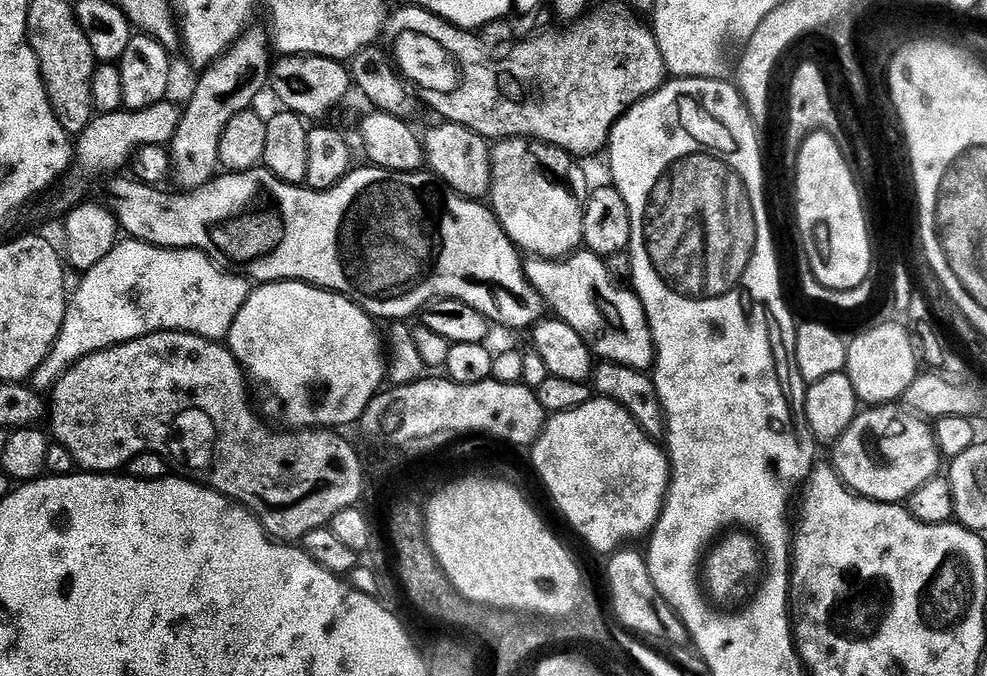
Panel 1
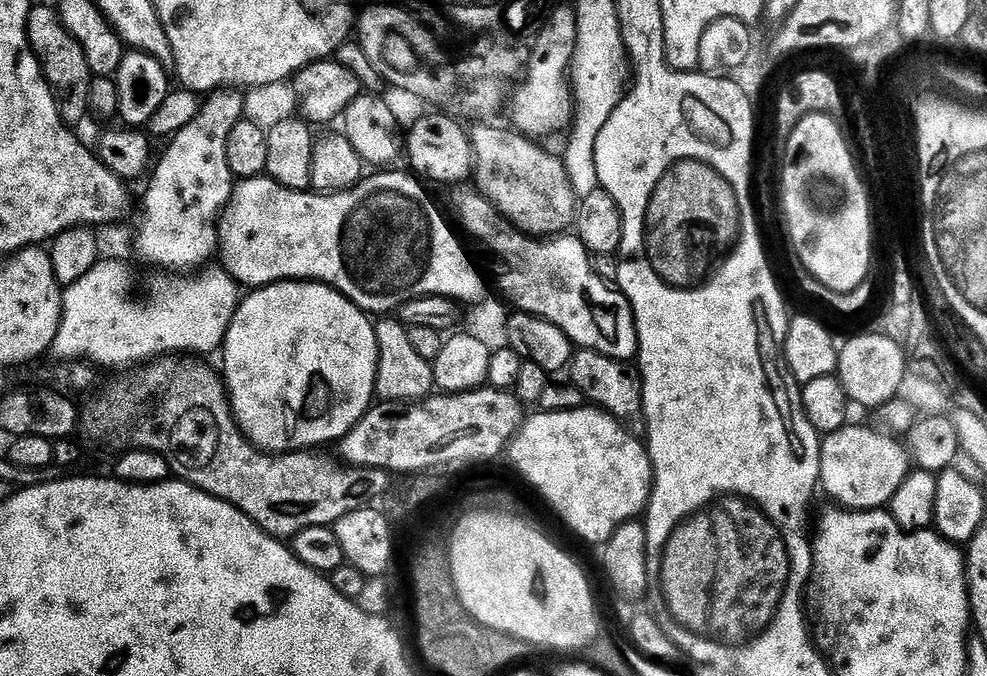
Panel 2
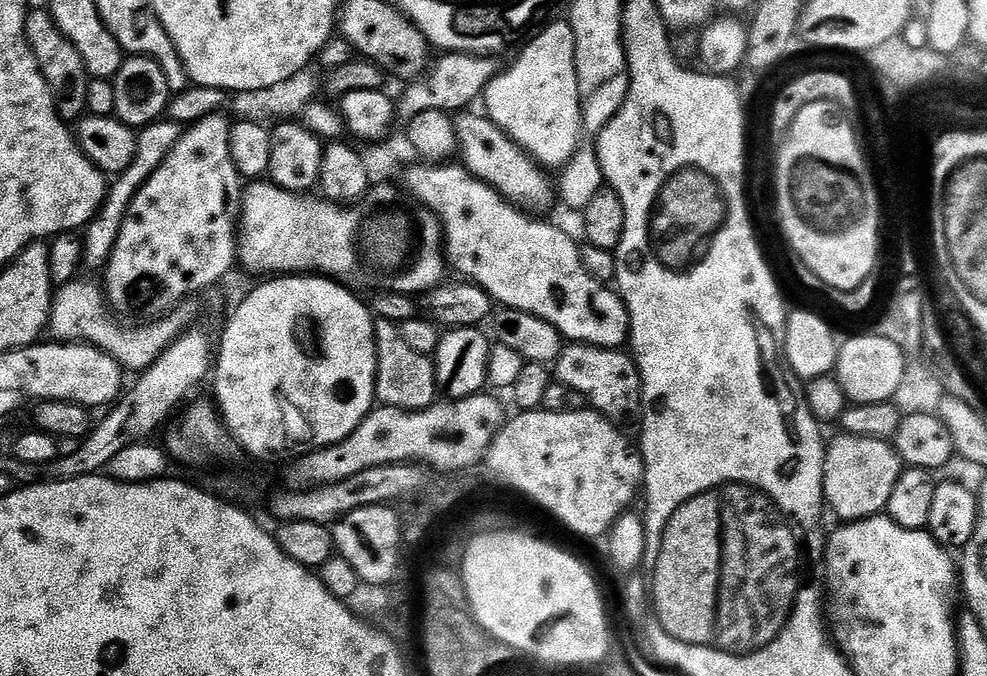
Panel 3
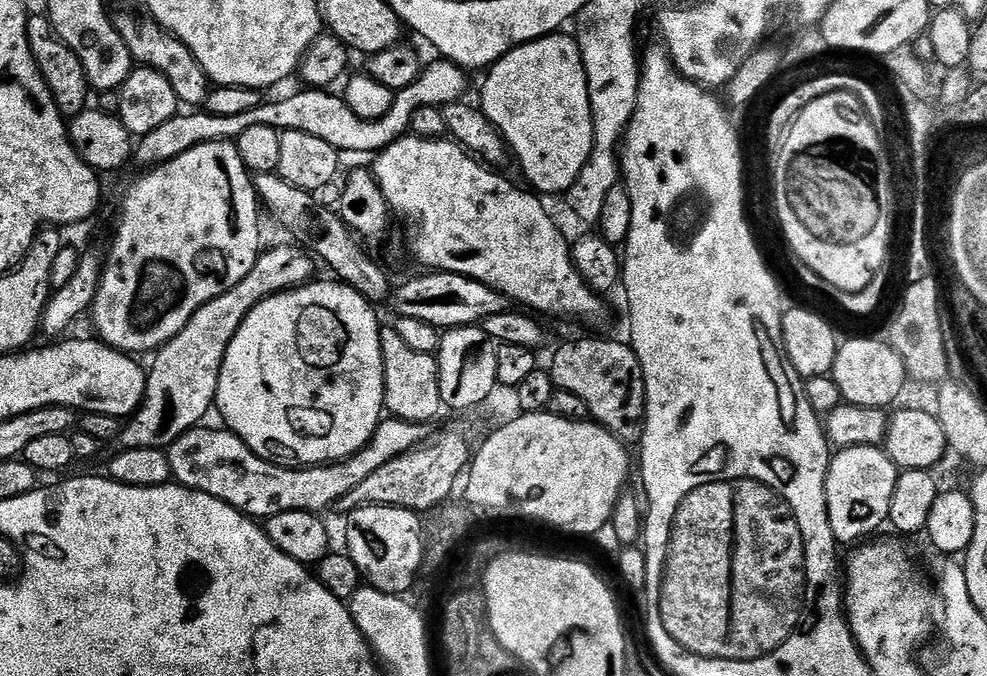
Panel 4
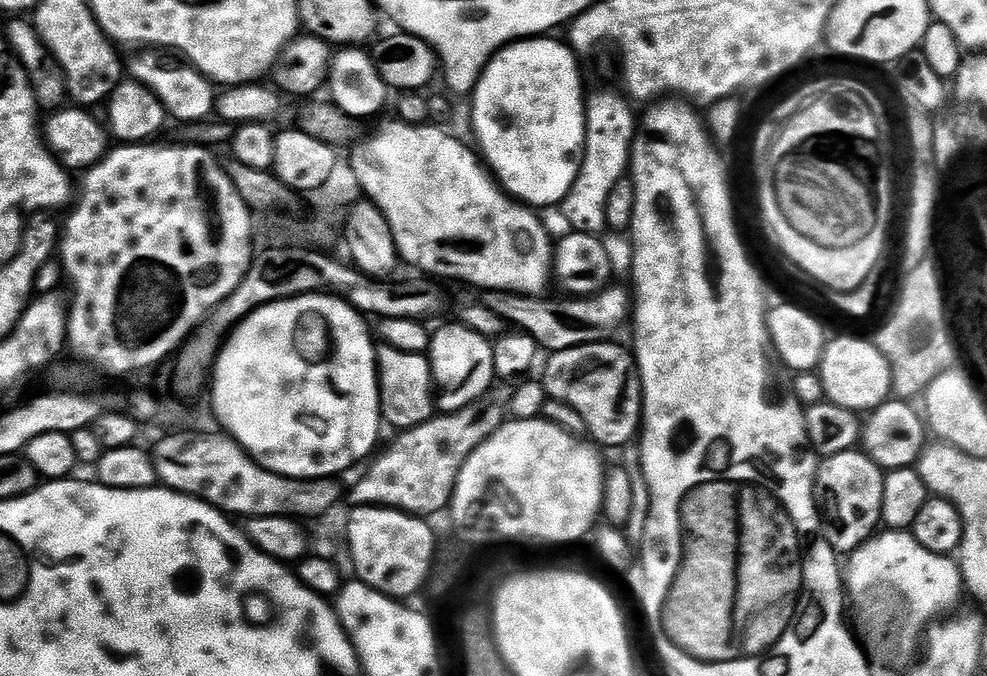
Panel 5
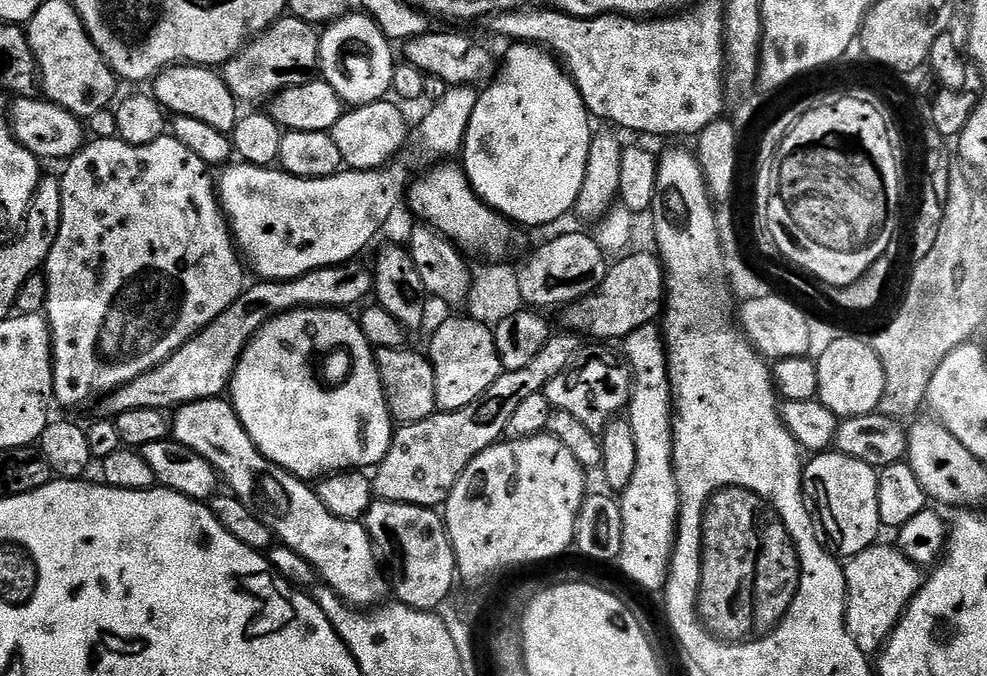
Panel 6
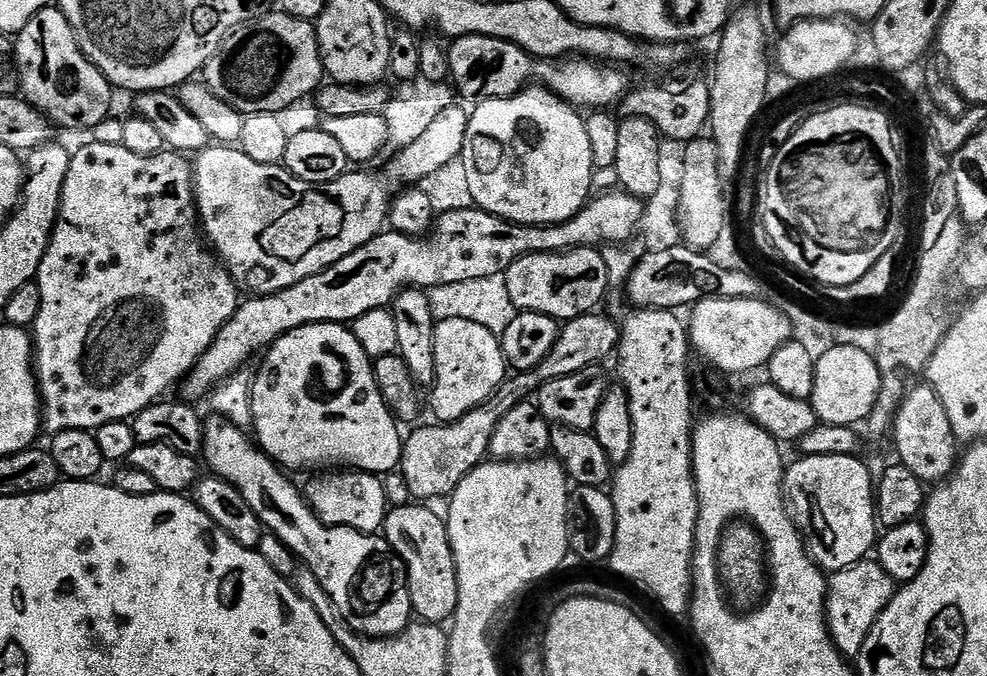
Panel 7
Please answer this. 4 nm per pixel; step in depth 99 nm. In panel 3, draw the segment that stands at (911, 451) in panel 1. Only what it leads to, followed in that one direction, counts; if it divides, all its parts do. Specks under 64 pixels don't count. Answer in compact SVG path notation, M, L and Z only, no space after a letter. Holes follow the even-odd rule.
M840 434L836 441L827 445L824 454L824 498L829 509L832 508L844 522L865 520L868 516L879 516L887 509L890 494L898 482L902 471L899 452L888 440L876 440L872 436L849 436Z

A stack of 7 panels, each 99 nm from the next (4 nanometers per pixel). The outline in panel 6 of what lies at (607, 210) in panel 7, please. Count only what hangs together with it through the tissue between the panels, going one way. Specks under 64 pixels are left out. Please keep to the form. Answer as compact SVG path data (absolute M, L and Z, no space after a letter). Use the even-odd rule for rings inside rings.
M361 262L334 264L331 268L319 268L299 276L296 280L260 280L256 285L245 287L240 296L226 311L218 314L197 336L192 336L170 358L166 358L150 371L143 372L128 384L109 392L99 401L99 415L115 418L126 410L175 410L181 404L223 397L229 391L232 375L238 366L244 347L260 331L260 327L295 308L351 309L351 304L373 295L374 272Z

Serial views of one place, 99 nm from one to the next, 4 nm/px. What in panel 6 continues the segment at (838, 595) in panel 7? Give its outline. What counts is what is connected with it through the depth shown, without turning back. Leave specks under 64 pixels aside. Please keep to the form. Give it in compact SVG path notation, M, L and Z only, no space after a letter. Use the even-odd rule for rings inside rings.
M877 542L844 564L848 591L848 601L844 604L844 624L848 627L850 638L854 638L857 646L869 654L879 653L884 647L888 635L908 609L909 602L914 599L922 583L921 565L914 563L909 556L903 556L899 548L888 544Z

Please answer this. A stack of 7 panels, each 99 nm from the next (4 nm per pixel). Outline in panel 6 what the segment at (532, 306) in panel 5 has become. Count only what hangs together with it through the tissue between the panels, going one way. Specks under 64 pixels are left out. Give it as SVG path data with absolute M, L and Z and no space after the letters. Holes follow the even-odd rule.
M652 250L635 251L615 261L592 293L563 309L563 327L577 334L589 332L596 342L623 342L634 330L653 323L665 304L666 277L659 255Z

